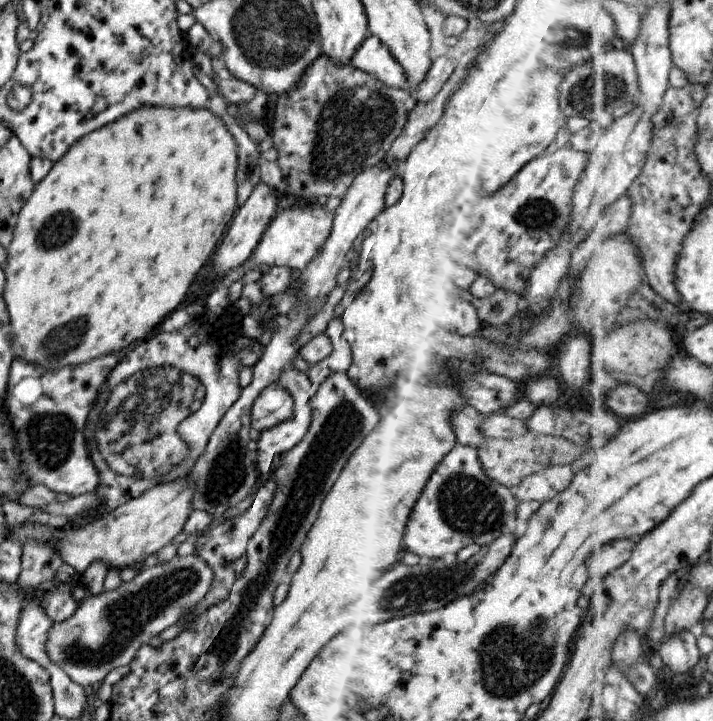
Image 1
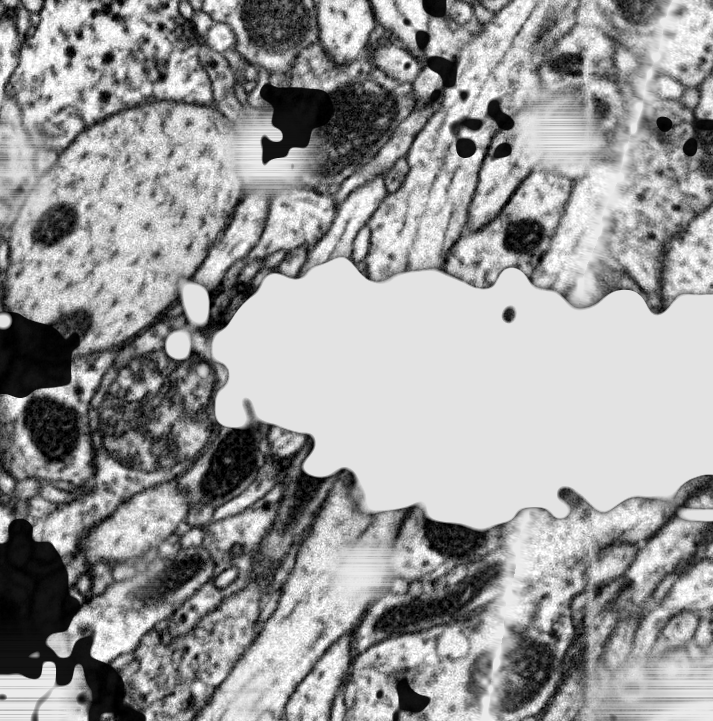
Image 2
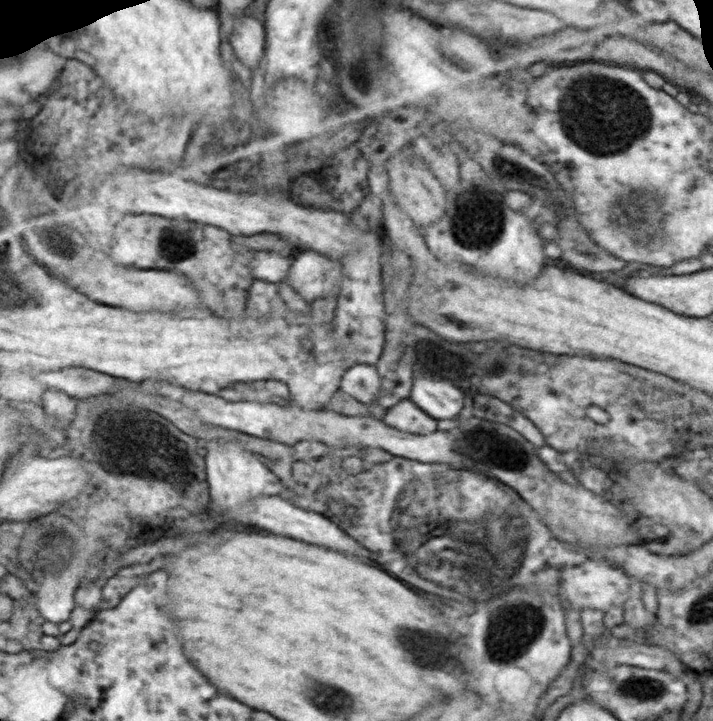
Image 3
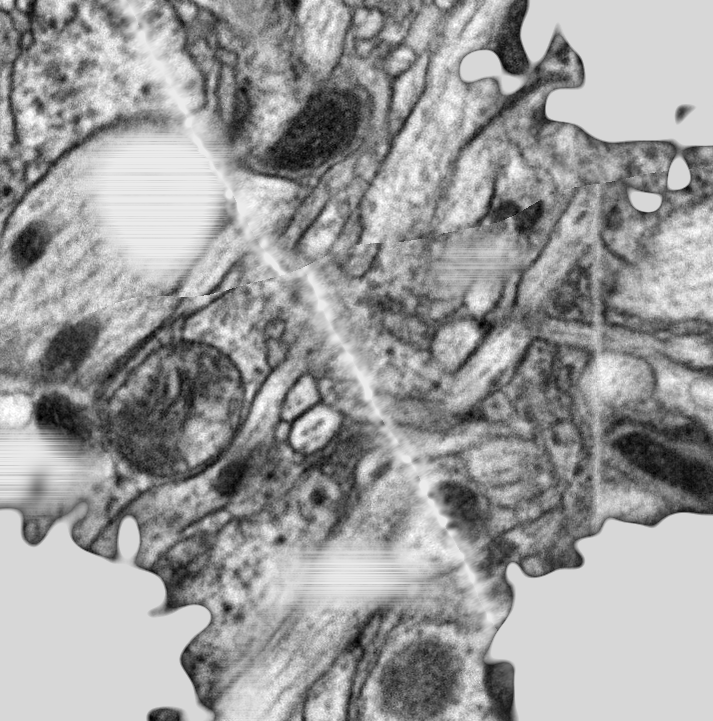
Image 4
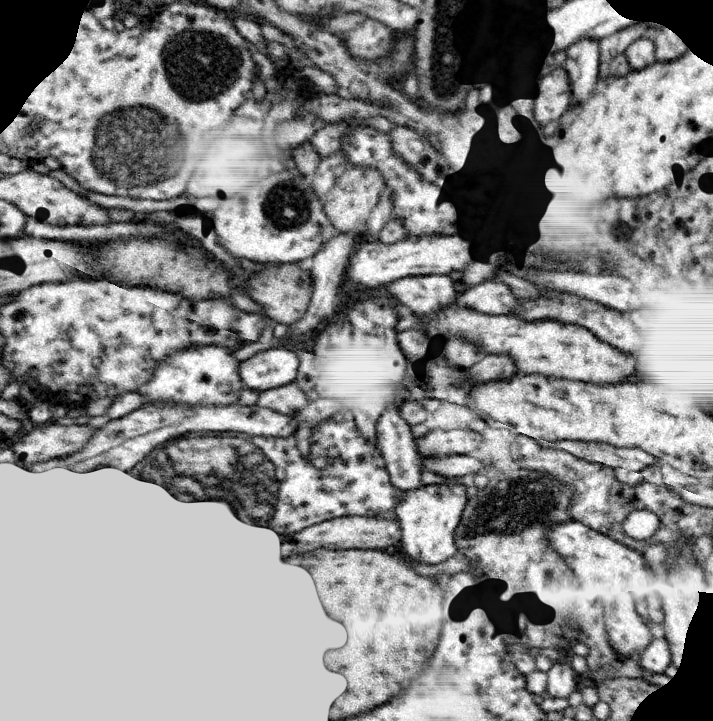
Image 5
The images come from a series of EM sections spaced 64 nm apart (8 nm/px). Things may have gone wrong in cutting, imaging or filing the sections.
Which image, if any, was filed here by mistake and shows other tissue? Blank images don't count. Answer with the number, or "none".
none

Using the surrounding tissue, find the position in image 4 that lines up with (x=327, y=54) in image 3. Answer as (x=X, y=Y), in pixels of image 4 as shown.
(x=663, y=420)

